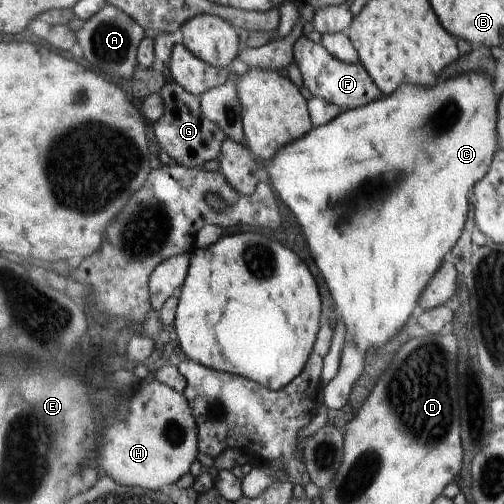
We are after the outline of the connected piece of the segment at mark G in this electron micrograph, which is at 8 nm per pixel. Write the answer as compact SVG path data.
M175 81L166 82L159 93L163 100L164 114L153 127L162 150L179 165L190 168L200 169L208 160L214 160L219 155L226 136L218 125L214 125L204 116L199 98Z

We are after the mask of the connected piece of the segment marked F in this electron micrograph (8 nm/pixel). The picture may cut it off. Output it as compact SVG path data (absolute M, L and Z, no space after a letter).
M304 34L293 46L293 58L302 74L303 86L313 97L323 98L344 110L355 109L382 98L382 91L374 84L366 69L359 62L346 64L330 56L322 43L314 43Z

